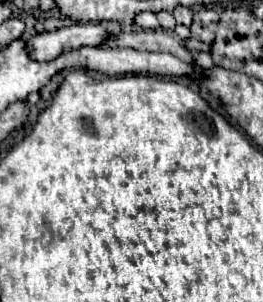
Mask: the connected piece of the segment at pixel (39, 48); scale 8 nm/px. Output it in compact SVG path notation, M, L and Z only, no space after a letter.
M94 23L62 27L52 33L38 33L28 39L28 55L36 61L52 61L58 59L64 51L72 51L76 47L100 45L108 37L106 29Z

